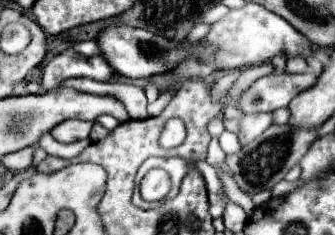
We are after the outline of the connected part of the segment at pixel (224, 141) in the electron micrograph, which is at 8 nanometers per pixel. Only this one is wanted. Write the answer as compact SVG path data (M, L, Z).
M224 132L222 136L220 136L220 146L222 146L222 150L226 152L226 154L238 154L240 152L240 142L238 142L238 138L232 134L232 132Z

